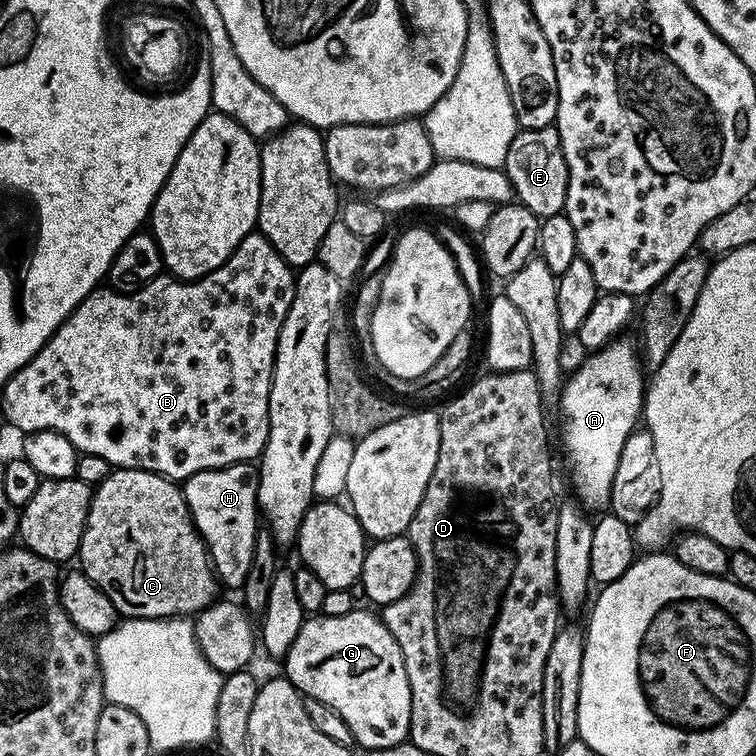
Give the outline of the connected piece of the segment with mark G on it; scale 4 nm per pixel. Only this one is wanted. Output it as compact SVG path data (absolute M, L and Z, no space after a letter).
M354 610L341 616L316 614L305 619L302 630L298 630L298 638L294 638L282 664L287 680L304 696L317 699L336 711L349 727L353 741L357 745L360 743L365 750L393 748L409 739L412 695L402 650L377 613L375 616L372 612Z

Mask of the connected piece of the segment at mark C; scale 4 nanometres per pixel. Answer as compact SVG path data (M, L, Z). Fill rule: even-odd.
M116 468L101 484L95 485L92 493L92 505L88 508L86 526L80 543L79 560L79 567L85 575L109 596L109 600L113 603L117 613L124 618L135 618L137 620L188 618L207 608L218 596L218 593L216 593L216 588L218 589L216 573L212 571L212 562L208 559L208 550L204 546L204 540L196 532L196 527L192 525L192 515L184 501L181 485L175 480L169 480L167 476L159 476L157 472L147 472L141 468Z

